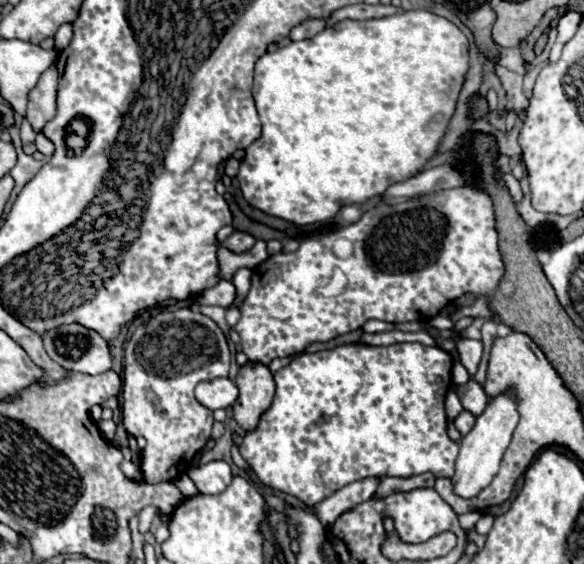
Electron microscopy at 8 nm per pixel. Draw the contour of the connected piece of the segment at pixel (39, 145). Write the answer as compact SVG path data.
M43 133L37 134L35 138L35 146L39 152L51 157L54 153L54 145L48 140Z

